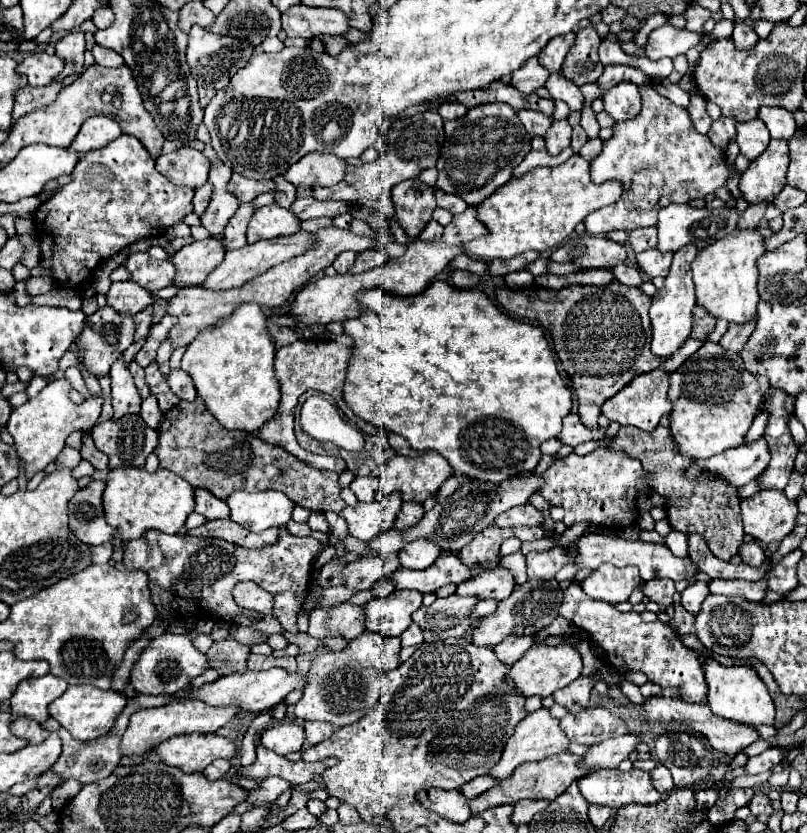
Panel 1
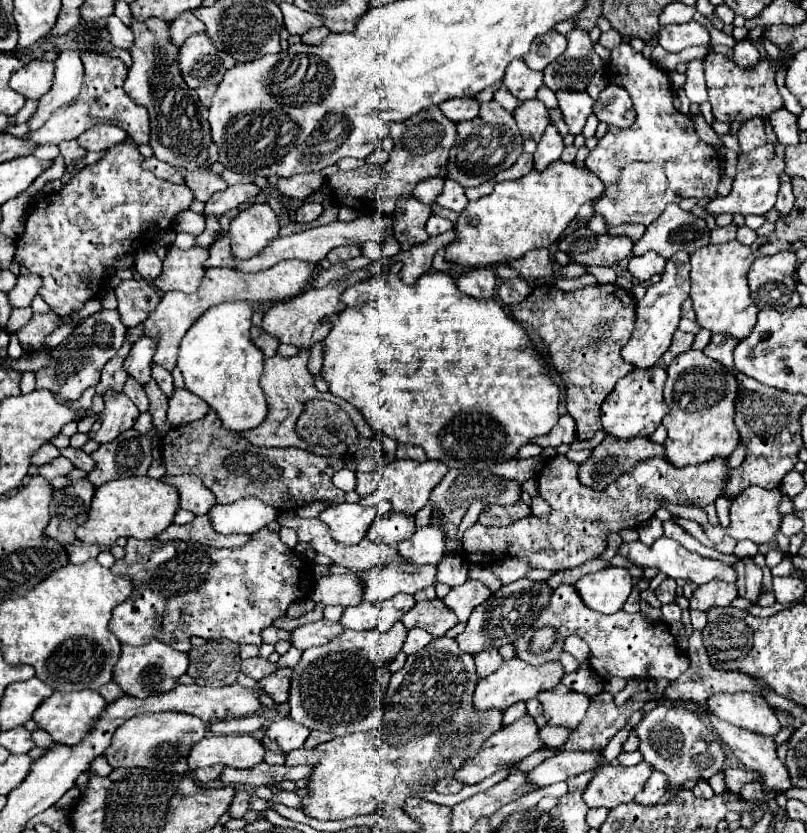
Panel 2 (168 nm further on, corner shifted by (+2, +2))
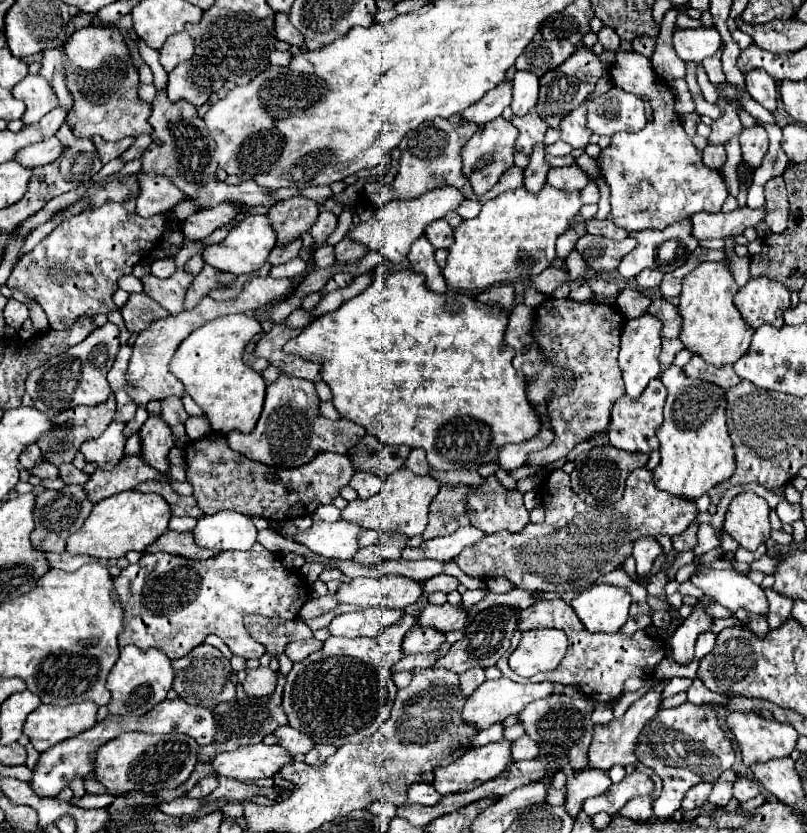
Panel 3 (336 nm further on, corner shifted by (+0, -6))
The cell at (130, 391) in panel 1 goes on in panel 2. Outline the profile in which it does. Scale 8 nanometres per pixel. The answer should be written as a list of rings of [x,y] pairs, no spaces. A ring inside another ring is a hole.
[[[106,392],[104,404],[106,406],[104,406],[102,414],[98,416],[100,428],[96,432],[88,434],[98,444],[106,444],[106,442],[116,440],[122,432],[132,428],[136,418],[140,416],[138,408],[134,406],[134,402],[124,392],[120,392],[120,394]]]

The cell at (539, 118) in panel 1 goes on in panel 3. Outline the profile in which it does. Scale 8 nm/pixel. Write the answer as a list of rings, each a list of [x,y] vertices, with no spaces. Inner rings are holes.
[[[530,110],[526,116],[512,116],[510,120],[518,128],[518,140],[516,140],[516,150],[530,154],[534,144],[544,140],[544,134],[548,130],[548,124],[536,114],[536,110]]]

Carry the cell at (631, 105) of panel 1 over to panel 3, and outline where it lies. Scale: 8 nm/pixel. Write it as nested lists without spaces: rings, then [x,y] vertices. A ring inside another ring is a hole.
[[[612,88],[606,94],[588,100],[586,126],[600,136],[614,136],[616,132],[638,132],[646,126],[644,102],[634,94]]]

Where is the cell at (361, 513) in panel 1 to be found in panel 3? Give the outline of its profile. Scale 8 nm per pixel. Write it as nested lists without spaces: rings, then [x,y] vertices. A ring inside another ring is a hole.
[[[314,520],[312,526],[296,536],[296,542],[304,544],[308,550],[322,554],[326,558],[354,558],[358,552],[358,536],[360,526],[354,522],[338,520],[338,522],[324,522]]]

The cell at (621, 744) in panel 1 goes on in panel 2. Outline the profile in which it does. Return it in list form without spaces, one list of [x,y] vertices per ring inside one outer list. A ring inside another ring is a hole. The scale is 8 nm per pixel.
[[[602,750],[594,752],[560,752],[542,764],[538,764],[534,770],[526,774],[526,782],[544,788],[554,782],[562,782],[568,776],[576,776],[576,772],[586,772],[596,768],[596,760],[600,758]]]

